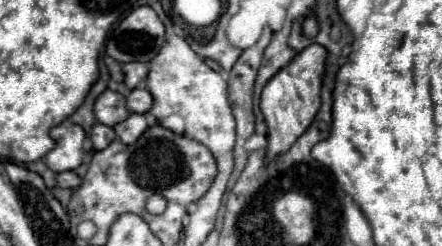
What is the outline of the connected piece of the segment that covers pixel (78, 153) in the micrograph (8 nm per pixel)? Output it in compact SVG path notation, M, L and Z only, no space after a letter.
M65 121L65 123L53 127L51 137L55 141L55 149L51 149L43 157L45 165L55 173L77 169L83 159L85 131L79 125Z

